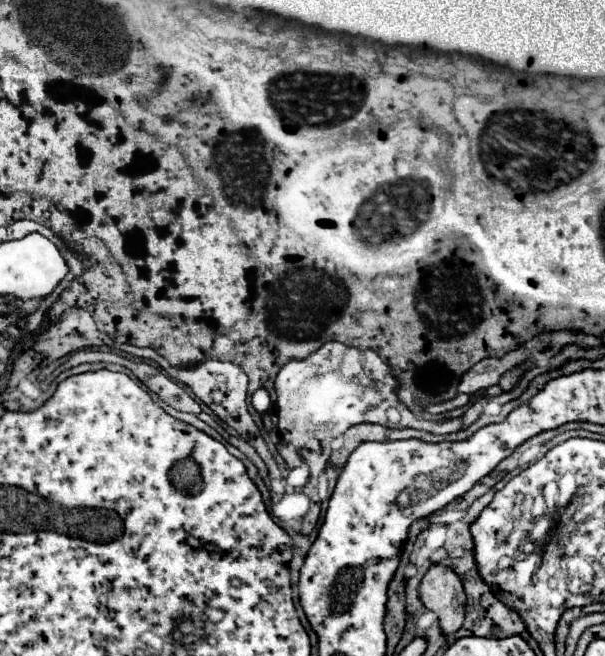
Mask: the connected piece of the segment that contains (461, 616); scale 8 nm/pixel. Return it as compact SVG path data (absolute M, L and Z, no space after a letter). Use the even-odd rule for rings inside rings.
M433 564L421 580L423 604L439 616L443 634L453 634L465 620L465 590L459 574L449 564Z

